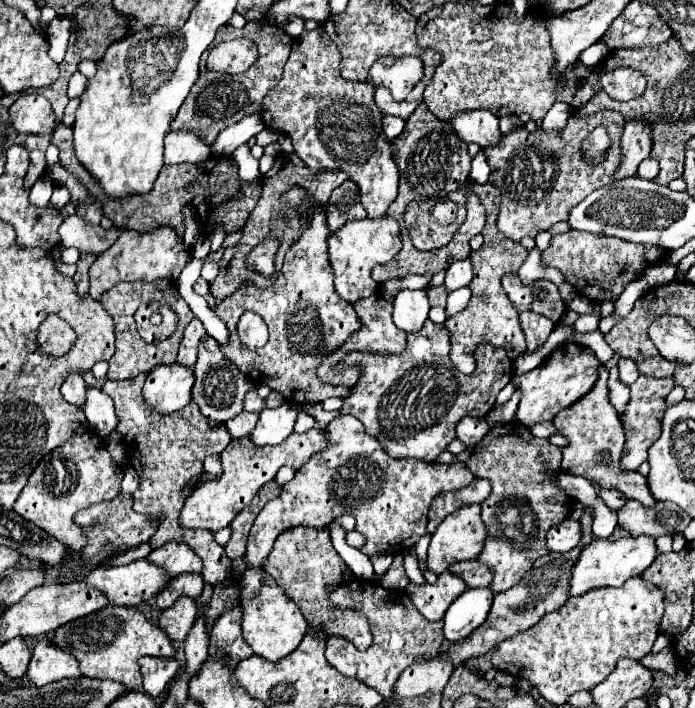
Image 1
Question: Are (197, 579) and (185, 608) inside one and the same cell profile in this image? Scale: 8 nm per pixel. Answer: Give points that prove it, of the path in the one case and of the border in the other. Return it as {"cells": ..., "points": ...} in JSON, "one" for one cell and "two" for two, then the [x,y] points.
{"cells":"two","points":[[161,610],[166,610],[167,608],[170,608],[179,599],[179,596],[182,595],[187,595],[190,596],[192,599],[196,599]]}

